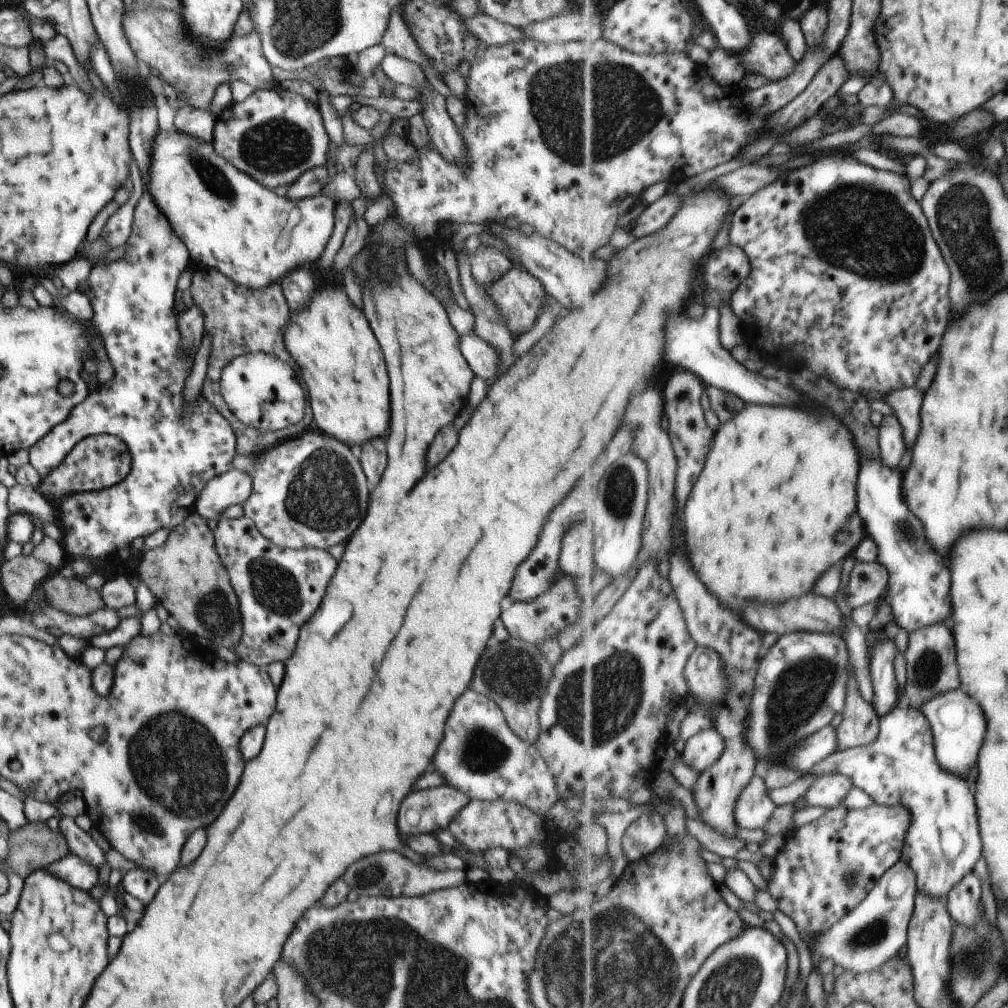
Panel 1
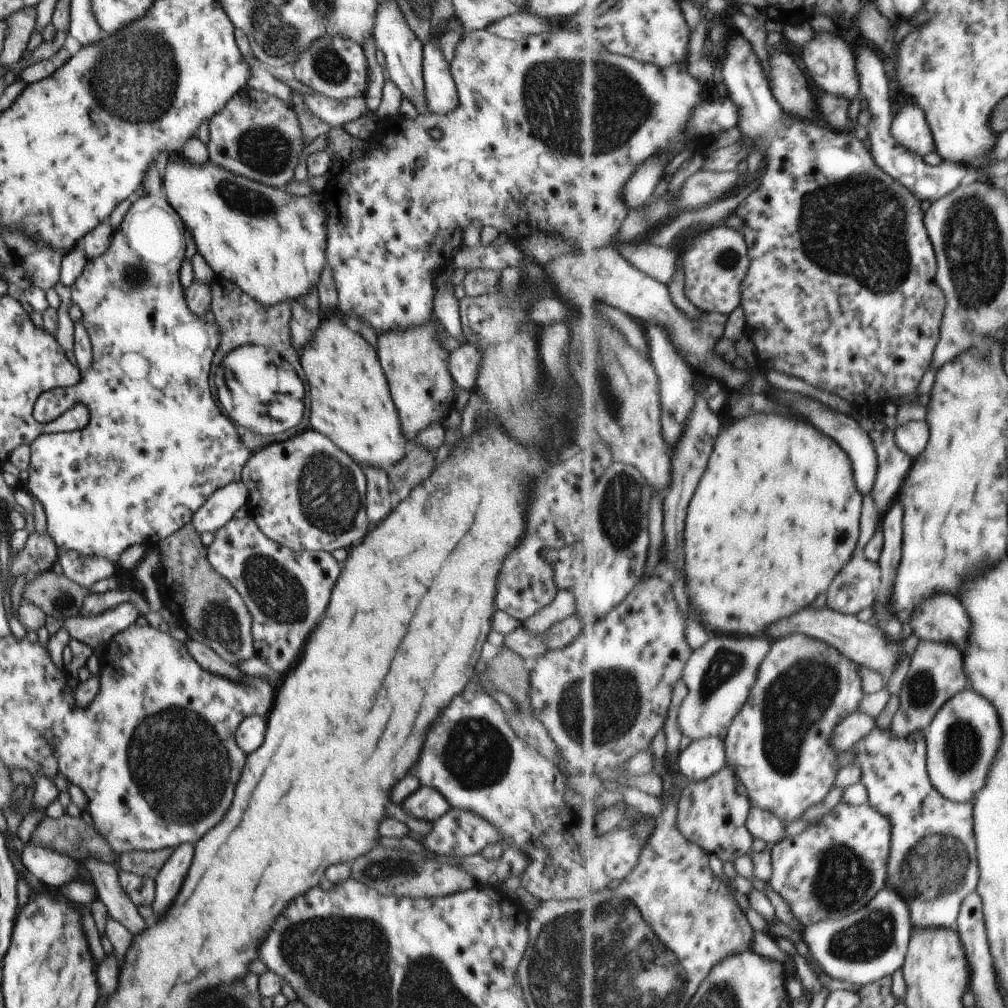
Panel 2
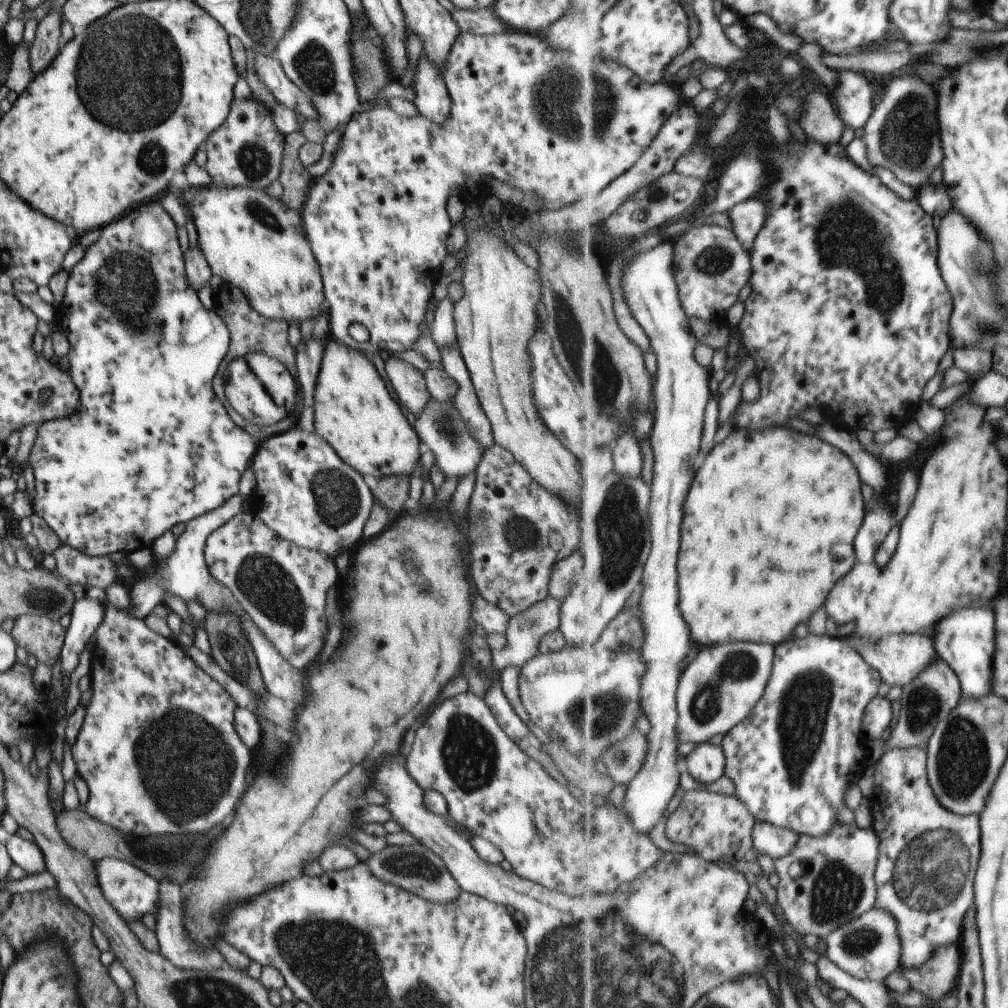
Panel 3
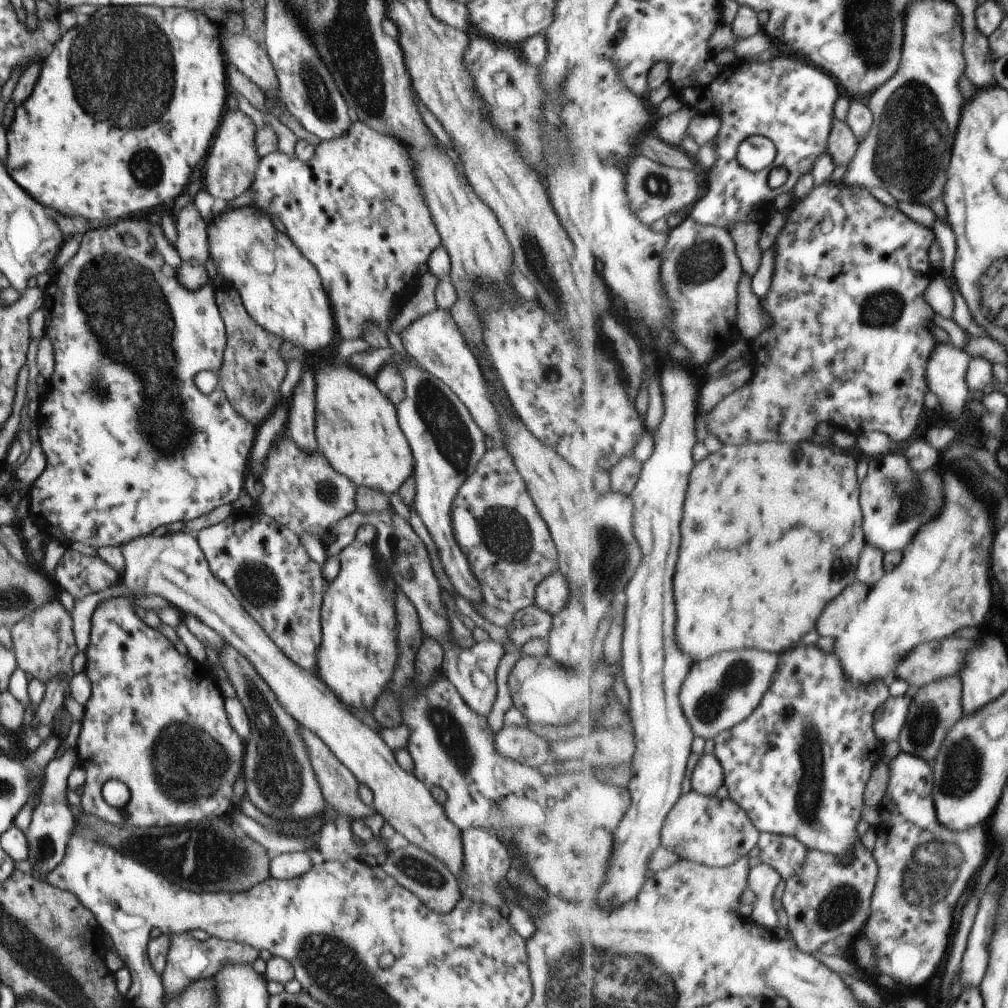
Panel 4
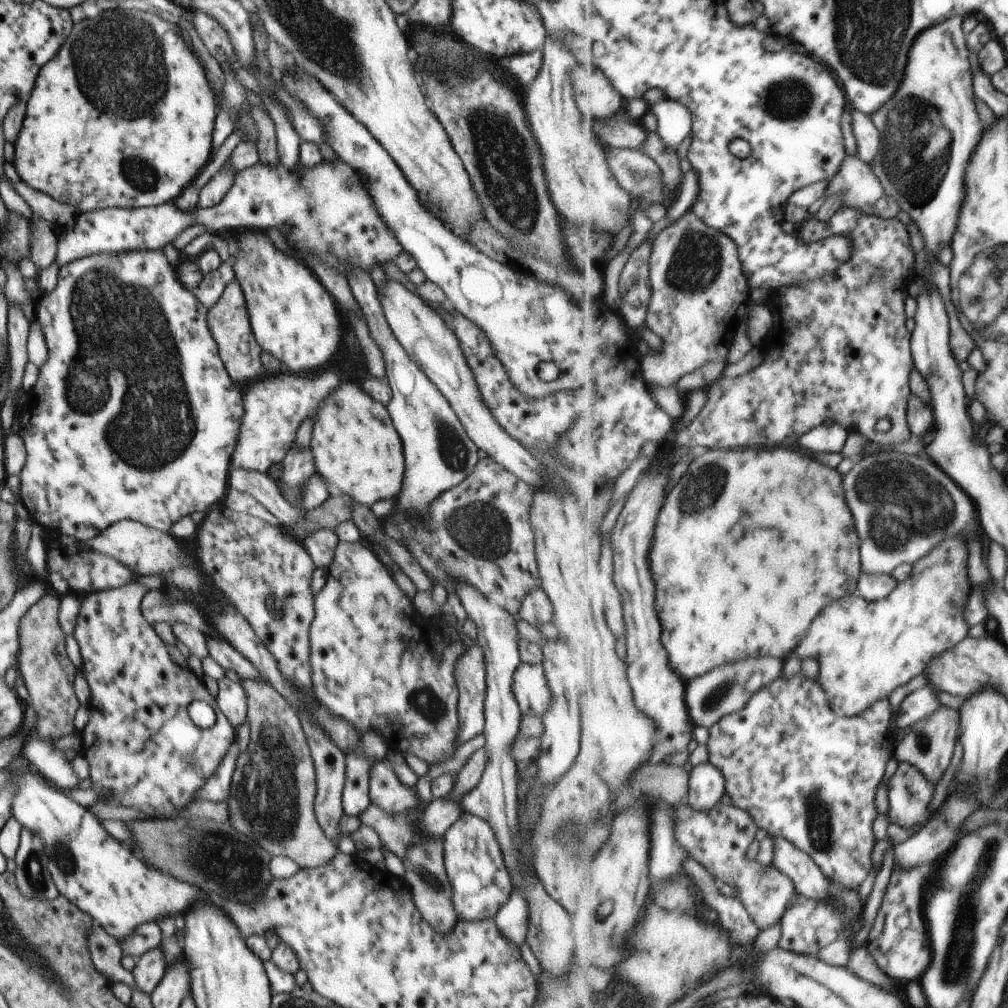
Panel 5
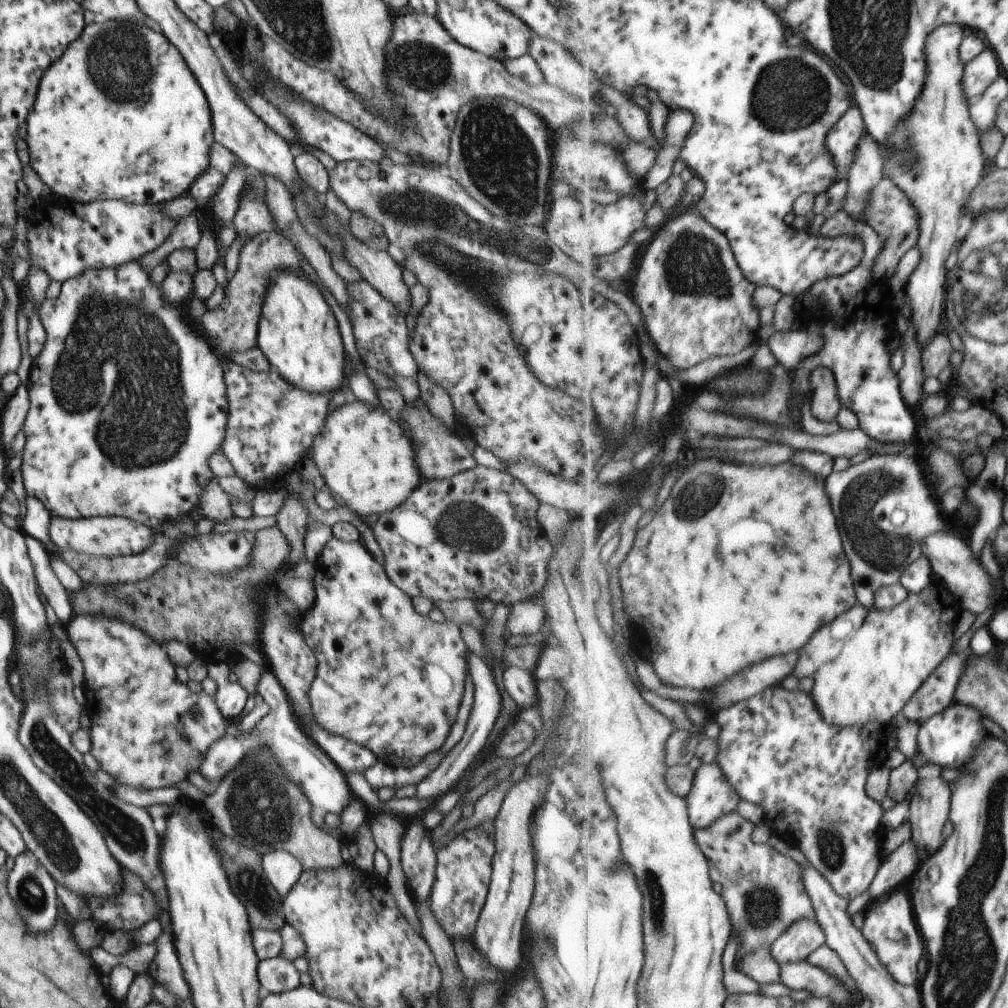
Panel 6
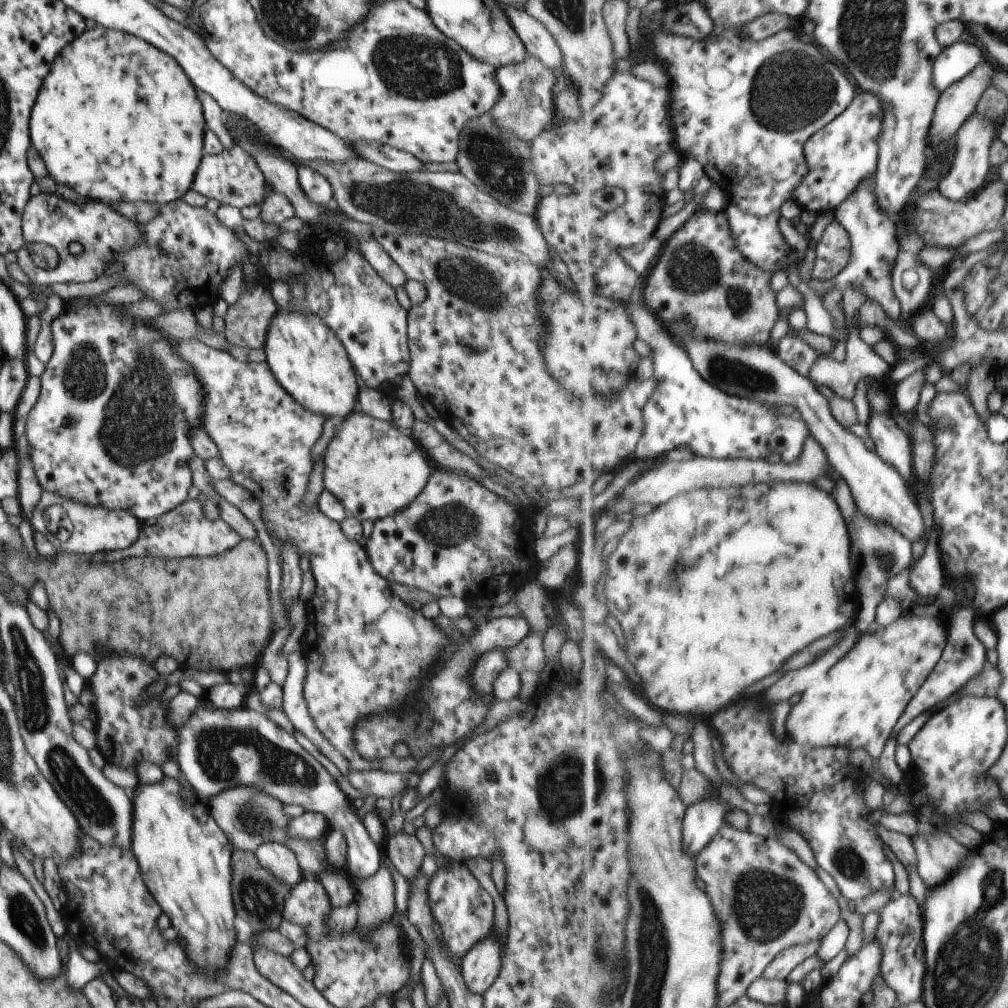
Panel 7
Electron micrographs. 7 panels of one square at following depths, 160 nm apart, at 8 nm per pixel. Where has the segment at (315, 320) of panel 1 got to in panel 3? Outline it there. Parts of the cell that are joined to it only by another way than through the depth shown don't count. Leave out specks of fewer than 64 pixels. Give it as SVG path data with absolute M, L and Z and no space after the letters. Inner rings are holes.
M329 340L323 348L321 368L315 380L315 392L312 394L314 431L328 442L335 454L361 476L373 476L376 480L389 475L413 474L413 468L420 456L421 444L414 428L401 413L388 386L383 384L381 376L373 364L355 350L347 350L343 344Z

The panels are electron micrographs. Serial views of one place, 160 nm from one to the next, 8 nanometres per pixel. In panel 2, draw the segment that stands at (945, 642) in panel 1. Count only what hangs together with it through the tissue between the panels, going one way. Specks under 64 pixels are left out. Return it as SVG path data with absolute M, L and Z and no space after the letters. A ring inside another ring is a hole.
M922 640L918 643L900 690L900 707L891 722L891 732L896 737L908 737L917 731L927 732L942 706L969 688L969 676L964 663L965 656L955 643L936 640Z

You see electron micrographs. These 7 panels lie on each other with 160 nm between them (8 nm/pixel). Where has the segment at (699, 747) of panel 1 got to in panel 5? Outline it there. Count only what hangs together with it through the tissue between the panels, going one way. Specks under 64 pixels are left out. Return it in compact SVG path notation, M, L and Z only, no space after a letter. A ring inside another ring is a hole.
M710 760L695 765L690 772L689 803L696 809L709 810L716 807L725 796L725 775Z

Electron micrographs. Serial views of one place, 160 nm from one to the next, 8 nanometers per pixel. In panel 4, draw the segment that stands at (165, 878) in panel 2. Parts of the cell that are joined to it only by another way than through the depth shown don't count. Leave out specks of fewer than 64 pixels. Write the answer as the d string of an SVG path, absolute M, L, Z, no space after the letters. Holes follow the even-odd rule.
M187 932L181 934L171 934L171 944L169 944L169 952L167 952L167 962L165 962L165 970L161 974L161 982L165 976L165 982L162 984L162 990L167 996L173 996L179 992L179 988L183 988L185 984L189 984L191 980L195 980L195 976L199 978L207 978L217 974L225 964L239 964L243 962L253 962L258 958L258 950L252 946L243 946L237 942L223 942L217 938L209 938L207 942L199 942L195 938L191 938Z

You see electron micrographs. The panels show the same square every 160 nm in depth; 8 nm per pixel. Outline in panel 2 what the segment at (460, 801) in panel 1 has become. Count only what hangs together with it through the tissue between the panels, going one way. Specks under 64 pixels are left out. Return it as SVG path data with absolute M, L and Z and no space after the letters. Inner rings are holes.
M419 788L405 802L401 802L401 810L408 817L432 823L443 816L451 808L450 804L433 788Z

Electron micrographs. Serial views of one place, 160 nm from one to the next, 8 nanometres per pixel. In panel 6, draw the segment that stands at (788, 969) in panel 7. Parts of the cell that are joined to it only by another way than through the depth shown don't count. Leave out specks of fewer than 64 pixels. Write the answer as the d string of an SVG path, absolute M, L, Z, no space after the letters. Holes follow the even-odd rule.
M801 919L794 922L791 929L787 929L785 934L782 934L778 941L772 944L772 953L775 960L780 964L781 968L787 965L795 964L798 962L807 961L811 955L814 954L818 948L826 944L826 932L824 928L813 919Z

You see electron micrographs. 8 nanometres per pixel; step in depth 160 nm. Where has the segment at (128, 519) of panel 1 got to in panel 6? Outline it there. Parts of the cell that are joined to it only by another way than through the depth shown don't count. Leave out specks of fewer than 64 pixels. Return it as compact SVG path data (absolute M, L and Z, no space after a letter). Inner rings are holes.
M132 260L119 266L114 267L101 267L100 269L85 269L81 271L77 276L73 276L73 278L68 278L61 283L60 292L58 296L54 299L44 298L41 301L41 304L38 308L38 317L41 321L41 324L44 328L45 333L45 342L43 343L43 348L41 352L34 358L29 367L28 374L28 383L26 384L26 389L28 392L28 399L30 402L28 411L26 412L21 430L23 430L23 434L25 436L25 443L22 449L21 455L21 464L19 472L21 472L23 488L25 490L25 494L27 497L35 497L47 510L48 514L51 517L61 517L64 519L88 519L89 517L106 517L111 515L117 515L122 517L127 517L128 519L134 520L136 523L144 524L149 528L153 529L158 524L162 522L169 521L175 522L181 519L183 516L188 516L188 513L191 510L197 509L198 504L200 502L200 495L202 494L202 490L206 487L206 484L214 477L214 474L211 472L211 469L208 465L208 459L211 455L220 450L221 443L223 442L223 437L226 429L226 420L228 417L227 414L227 401L225 396L225 385L222 377L222 364L221 364L221 356L214 348L210 345L204 333L200 331L197 327L193 326L191 322L189 322L189 318L183 310L182 303L170 303L167 299L164 299L162 295L162 290L160 284L153 283L151 279L149 279L149 272L146 267L137 263L136 260ZM111 356L125 356L125 360L129 362L129 364L133 364L133 368L129 368L129 364L125 362L125 370L121 368L121 372L117 370L117 360L113 360Z

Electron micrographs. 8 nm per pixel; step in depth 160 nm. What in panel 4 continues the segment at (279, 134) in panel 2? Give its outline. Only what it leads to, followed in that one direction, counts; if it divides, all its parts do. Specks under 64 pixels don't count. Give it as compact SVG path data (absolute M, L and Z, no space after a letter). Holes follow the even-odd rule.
M237 108L224 112L220 125L210 140L203 164L203 172L205 172L203 186L211 197L229 202L250 188L260 161L254 145L255 135L253 122L241 110Z

